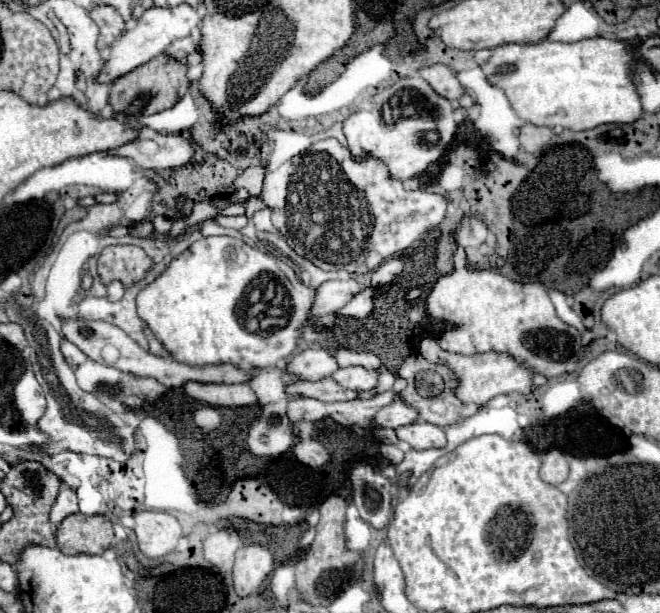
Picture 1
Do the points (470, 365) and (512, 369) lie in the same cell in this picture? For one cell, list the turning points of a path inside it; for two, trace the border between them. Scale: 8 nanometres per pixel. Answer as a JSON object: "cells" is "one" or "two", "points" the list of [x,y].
{"cells":"one","points":[[491,367]]}

